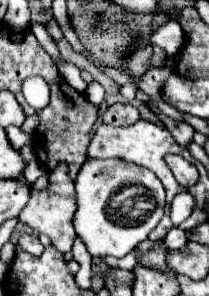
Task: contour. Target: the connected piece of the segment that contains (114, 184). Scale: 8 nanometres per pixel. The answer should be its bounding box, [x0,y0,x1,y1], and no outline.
[74,160,164,258]

